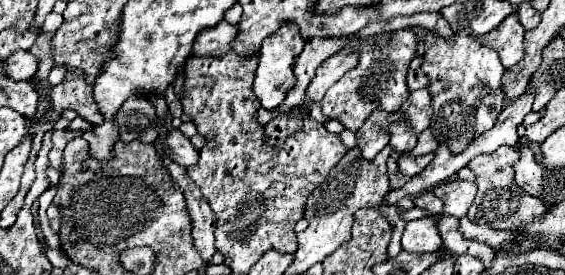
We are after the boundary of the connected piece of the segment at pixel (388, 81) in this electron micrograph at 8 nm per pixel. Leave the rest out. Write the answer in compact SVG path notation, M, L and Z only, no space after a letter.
M401 29L389 35L347 39L345 49L355 49L359 55L359 63L357 67L347 71L347 75L343 75L335 85L329 87L327 95L321 101L321 109L327 119L335 119L345 129L357 131L373 111L399 111L401 105L407 101L409 89L405 83L405 75L411 59L415 57L417 37L411 29Z

